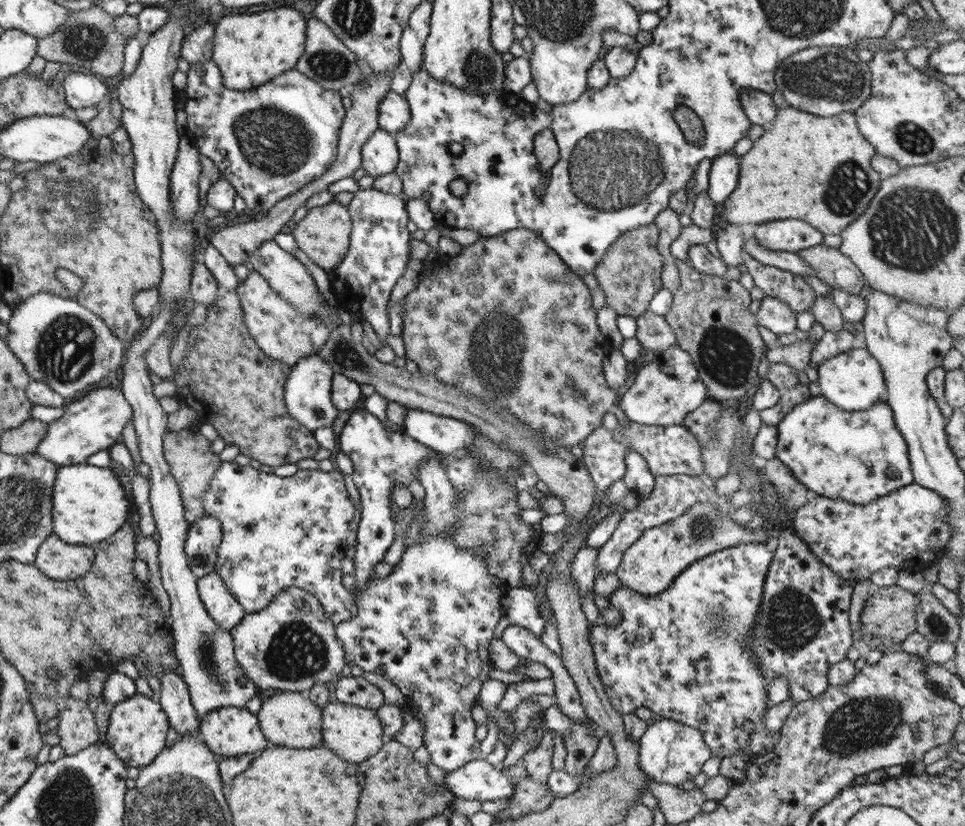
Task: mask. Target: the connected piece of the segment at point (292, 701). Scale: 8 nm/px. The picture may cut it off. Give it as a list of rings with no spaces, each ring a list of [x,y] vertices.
[[[281,691],[279,694],[264,694],[261,708],[255,716],[269,745],[309,749],[322,746],[320,709],[303,692]]]

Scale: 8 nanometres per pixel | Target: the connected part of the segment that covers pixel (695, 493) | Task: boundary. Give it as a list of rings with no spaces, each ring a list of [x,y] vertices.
[[[701,474],[655,477],[651,494],[647,498],[639,499],[633,510],[626,511],[620,516],[620,521],[613,530],[610,539],[607,539],[607,542],[597,549],[597,555],[595,555],[596,574],[615,572],[619,562],[621,562],[623,551],[629,548],[645,530],[660,526],[664,522],[681,516],[685,510],[689,510],[697,502],[723,502],[725,504],[723,496],[715,494],[714,482],[715,480]]]

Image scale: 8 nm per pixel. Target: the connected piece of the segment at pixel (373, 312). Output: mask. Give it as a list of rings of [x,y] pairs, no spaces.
[[[369,188],[359,189],[352,196],[346,206],[351,220],[349,246],[341,262],[327,271],[329,286],[337,302],[336,309],[343,308],[355,315],[358,321],[365,320],[379,340],[386,340],[389,323],[385,308],[389,292],[397,278],[403,274],[409,262],[409,253],[414,251],[410,250],[410,233],[405,227],[409,218],[405,202],[397,195]]]

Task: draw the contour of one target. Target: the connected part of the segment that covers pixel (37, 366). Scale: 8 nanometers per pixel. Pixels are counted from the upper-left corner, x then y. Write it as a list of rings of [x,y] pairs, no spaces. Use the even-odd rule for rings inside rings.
[[[40,292],[25,298],[12,309],[6,324],[6,345],[31,380],[45,383],[63,399],[83,392],[119,368],[126,346],[97,315],[76,300],[51,293]]]

